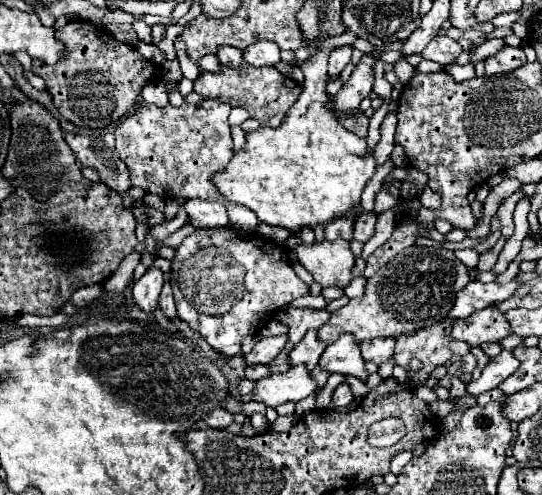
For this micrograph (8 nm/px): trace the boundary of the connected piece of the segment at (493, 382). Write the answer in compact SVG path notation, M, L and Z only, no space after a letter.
M500 351L500 355L492 357L484 367L482 375L474 383L466 383L466 391L474 397L498 387L506 377L510 377L518 369L518 359L510 351Z

